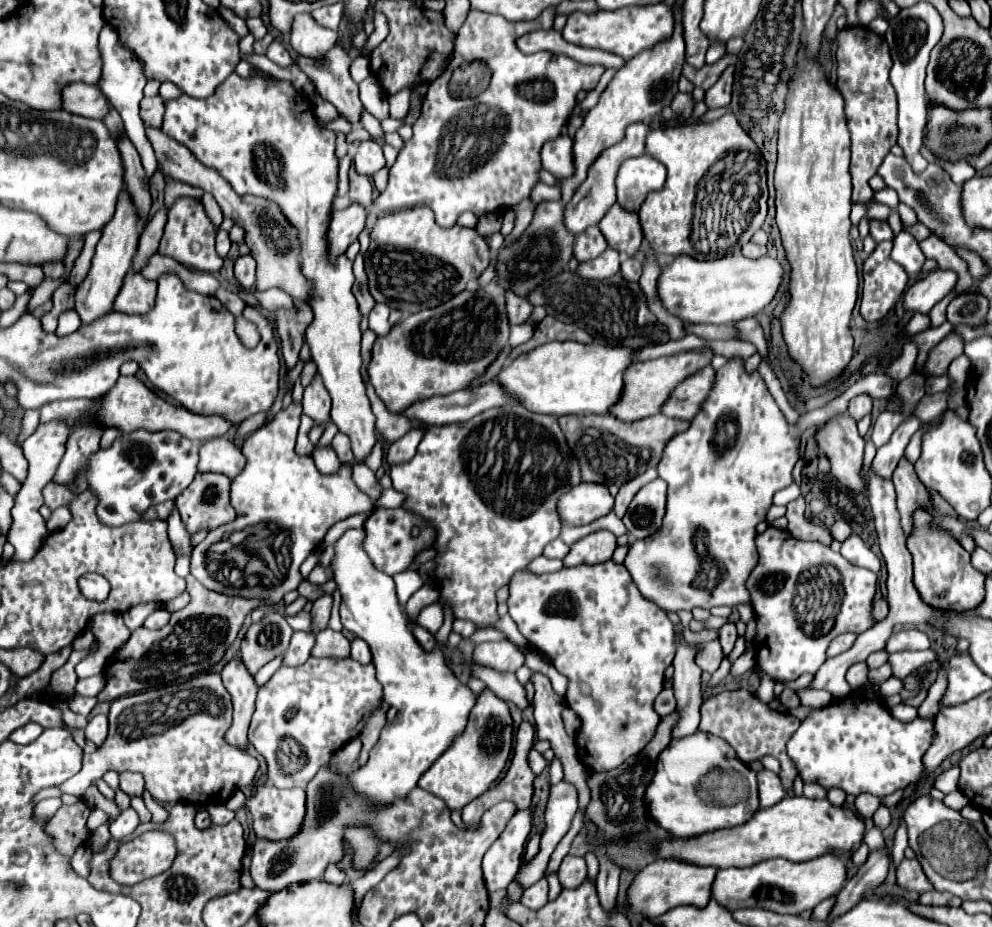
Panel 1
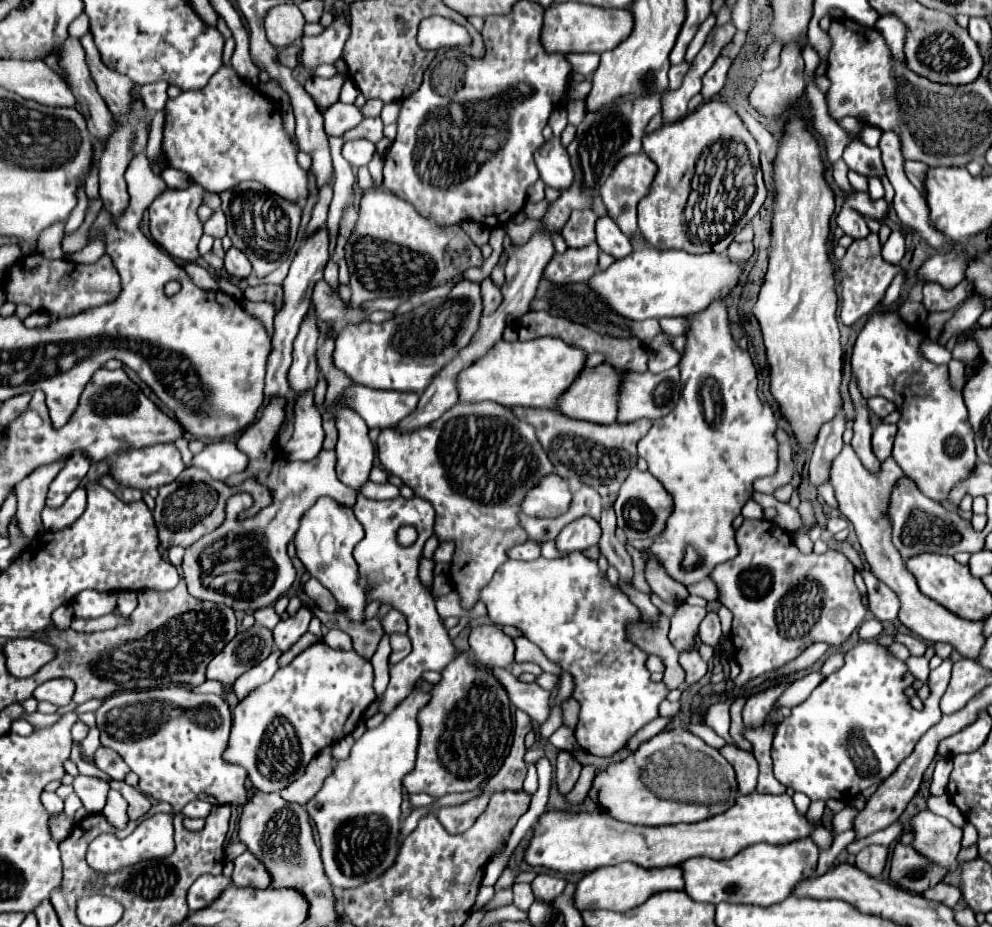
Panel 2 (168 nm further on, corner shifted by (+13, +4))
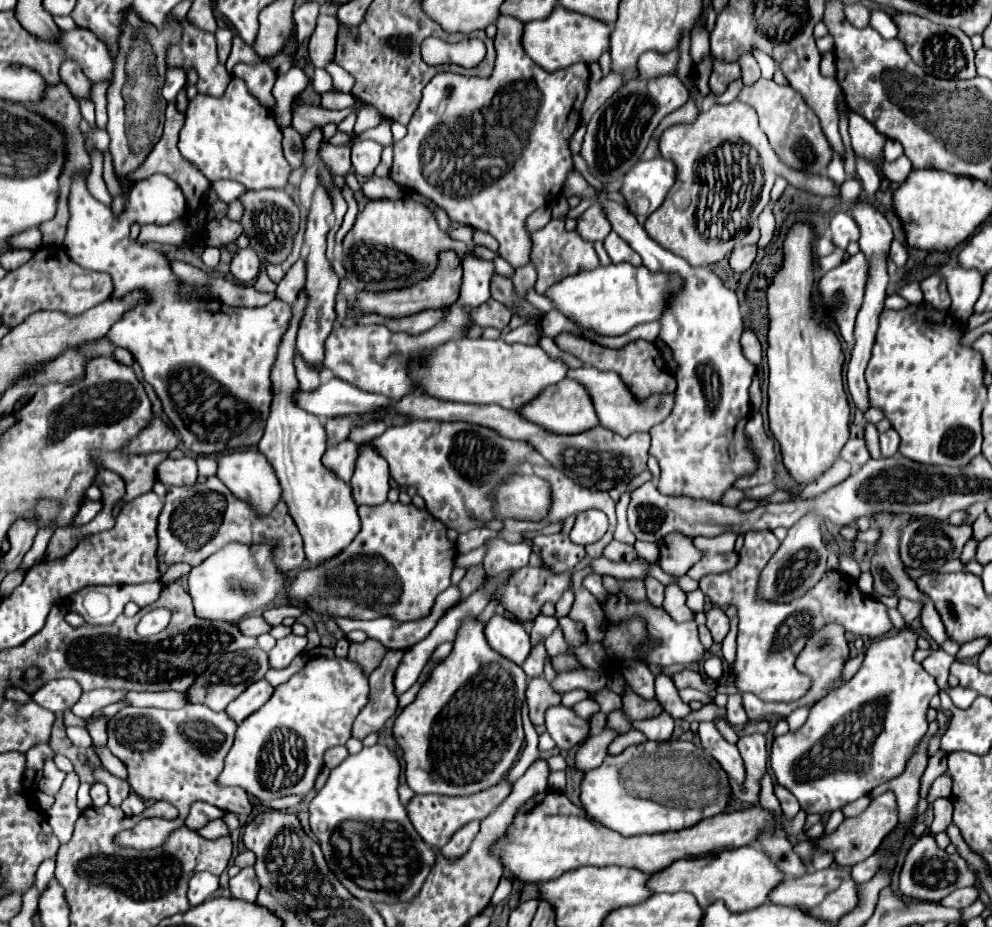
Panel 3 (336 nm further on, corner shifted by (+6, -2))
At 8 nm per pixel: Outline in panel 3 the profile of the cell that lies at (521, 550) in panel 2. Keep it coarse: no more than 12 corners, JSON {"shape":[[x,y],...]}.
{"shape":[[486,540],[486,576],[528,564],[528,544]]}

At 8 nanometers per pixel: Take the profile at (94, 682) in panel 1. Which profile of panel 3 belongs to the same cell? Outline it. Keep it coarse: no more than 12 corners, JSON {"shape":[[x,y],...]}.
{"shape":[[50,680],[30,694],[50,712],[72,708],[82,696],[76,680]]}

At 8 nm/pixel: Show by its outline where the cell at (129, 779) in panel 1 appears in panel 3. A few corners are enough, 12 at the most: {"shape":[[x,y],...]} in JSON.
{"shape":[[106,716],[86,718],[94,746],[106,744]]}

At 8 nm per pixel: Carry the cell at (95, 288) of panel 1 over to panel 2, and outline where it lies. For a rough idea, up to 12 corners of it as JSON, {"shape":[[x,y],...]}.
{"shape":[[135,98],[99,160],[103,208],[117,222],[129,206],[125,168],[145,152],[147,110]]}

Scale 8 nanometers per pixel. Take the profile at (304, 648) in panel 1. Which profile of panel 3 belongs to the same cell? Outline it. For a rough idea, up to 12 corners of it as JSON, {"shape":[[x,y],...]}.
{"shape":[[266,680],[252,684],[226,708],[236,724],[270,700],[274,688]]}

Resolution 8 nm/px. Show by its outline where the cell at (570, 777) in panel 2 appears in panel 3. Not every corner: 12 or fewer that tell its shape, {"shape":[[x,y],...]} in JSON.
{"shape":[[618,732],[588,738],[576,754],[578,770],[598,768]]}

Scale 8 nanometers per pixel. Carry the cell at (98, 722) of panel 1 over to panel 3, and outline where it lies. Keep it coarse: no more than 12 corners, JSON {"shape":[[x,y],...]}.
{"shape":[[68,726],[66,736],[76,748],[90,748],[92,738],[82,726]]}

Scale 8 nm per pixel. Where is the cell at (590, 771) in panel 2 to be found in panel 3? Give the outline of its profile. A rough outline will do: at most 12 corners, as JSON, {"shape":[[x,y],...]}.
{"shape":[[716,704],[704,705],[683,721],[713,721],[725,717],[726,710]]}

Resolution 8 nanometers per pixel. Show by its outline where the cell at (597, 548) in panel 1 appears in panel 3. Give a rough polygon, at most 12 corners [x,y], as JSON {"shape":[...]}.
{"shape":[[580,512],[570,540],[588,546],[608,530],[604,512]]}

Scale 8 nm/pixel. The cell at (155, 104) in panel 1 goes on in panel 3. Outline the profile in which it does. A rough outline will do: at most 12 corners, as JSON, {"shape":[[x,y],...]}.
{"shape":[[168,68],[162,96],[174,102],[186,84],[184,68]]}

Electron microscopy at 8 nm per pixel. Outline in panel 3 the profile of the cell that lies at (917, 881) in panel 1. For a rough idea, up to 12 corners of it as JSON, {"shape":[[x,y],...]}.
{"shape":[[924,834],[908,850],[900,892],[940,902],[976,884],[960,854]]}

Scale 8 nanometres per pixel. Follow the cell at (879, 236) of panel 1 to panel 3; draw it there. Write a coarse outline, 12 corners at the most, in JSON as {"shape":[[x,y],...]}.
{"shape":[[848,212],[830,220],[832,242],[846,250],[860,232]]}

